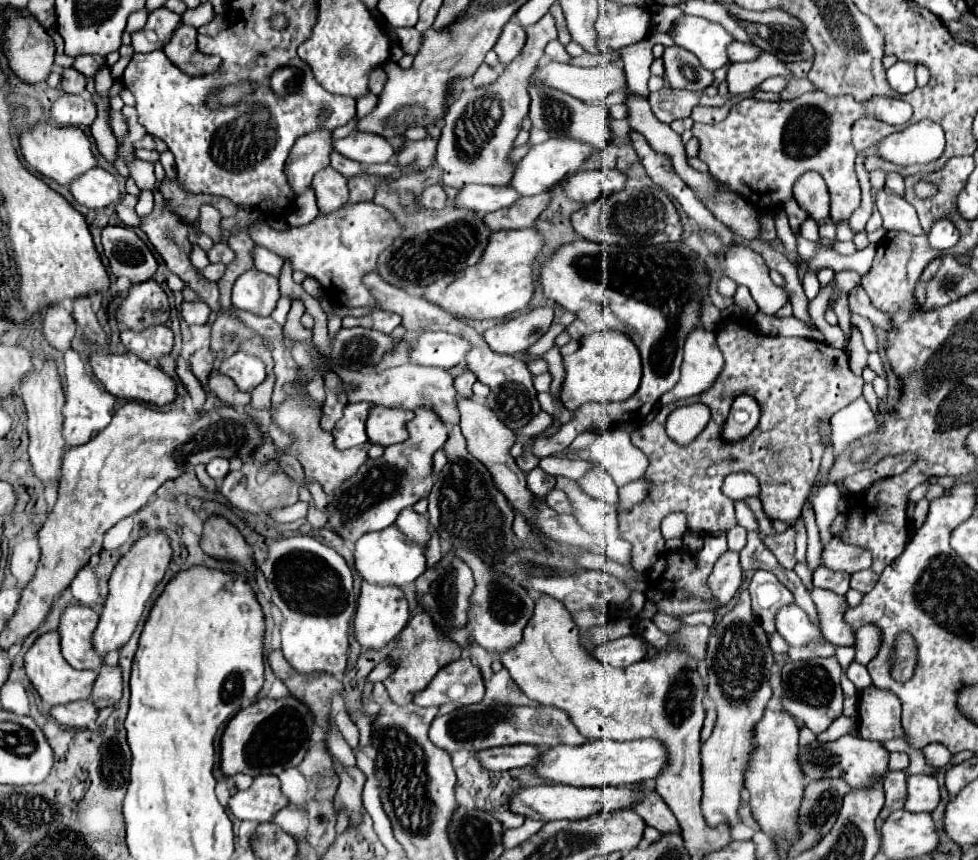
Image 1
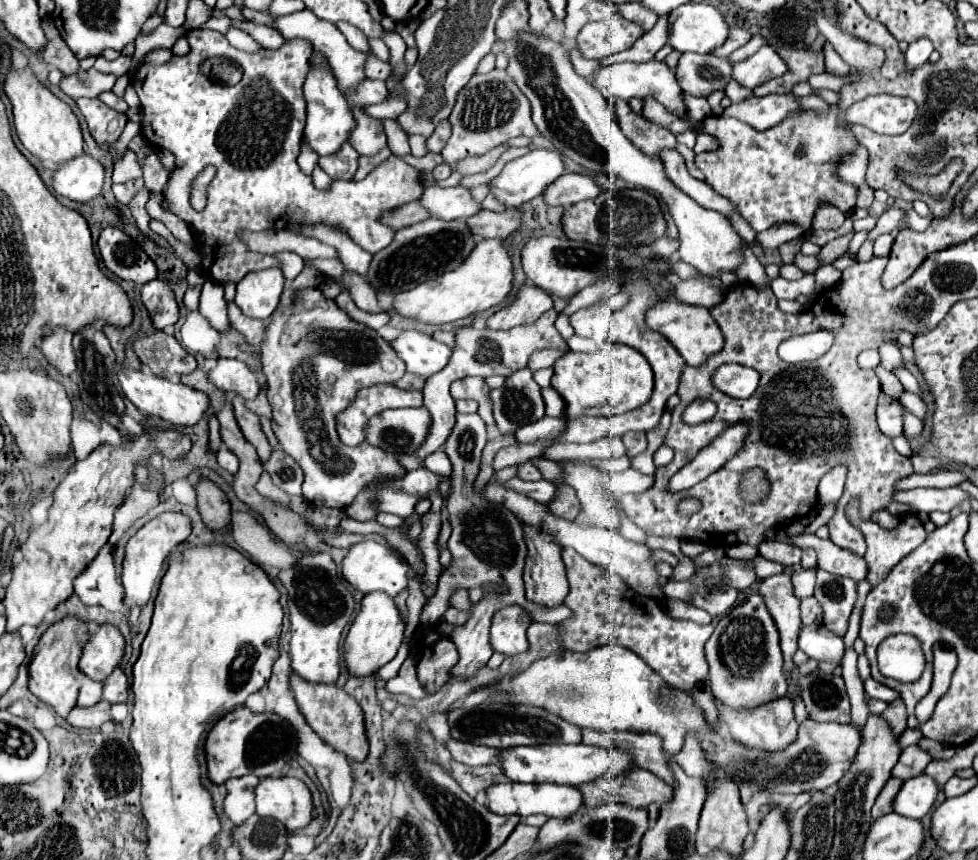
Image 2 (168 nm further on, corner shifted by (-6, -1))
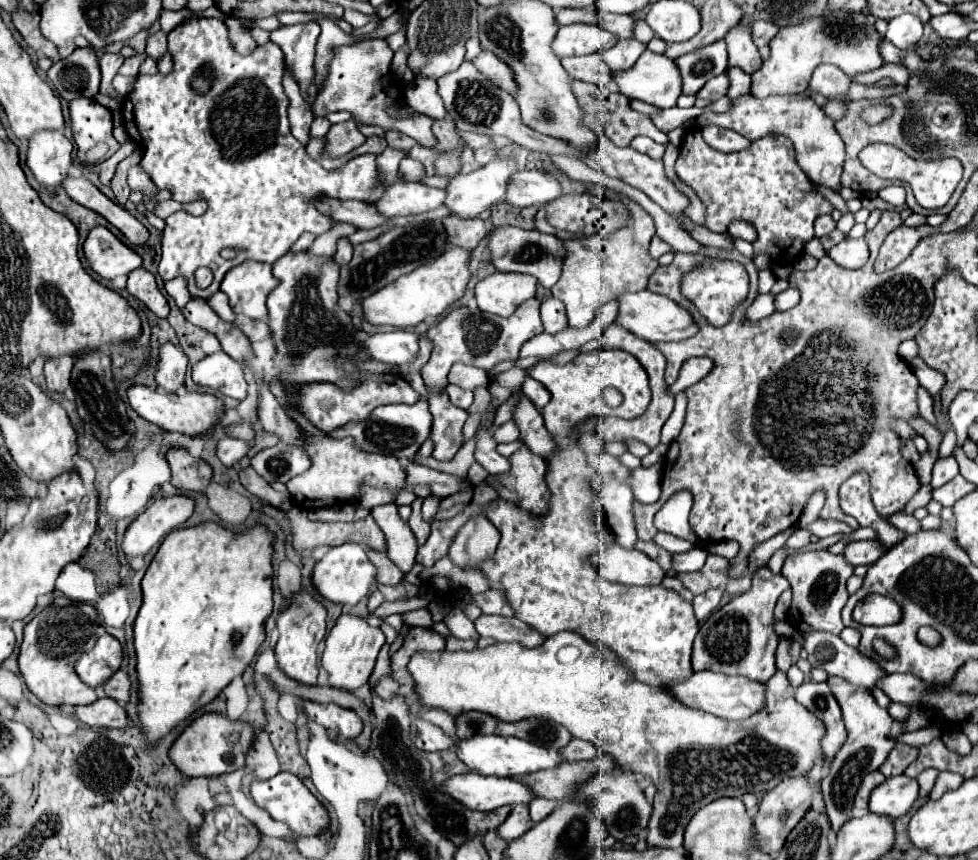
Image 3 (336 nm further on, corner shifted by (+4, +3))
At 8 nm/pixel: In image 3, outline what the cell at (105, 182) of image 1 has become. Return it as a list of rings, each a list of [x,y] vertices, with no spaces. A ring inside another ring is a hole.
[[[58,130],[36,132],[28,140],[26,164],[40,184],[62,184],[72,166],[72,142]]]

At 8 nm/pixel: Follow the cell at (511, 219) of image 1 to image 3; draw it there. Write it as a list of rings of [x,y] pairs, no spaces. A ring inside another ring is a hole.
[[[448,216],[442,220],[444,228],[446,228],[446,242],[450,246],[458,246],[462,250],[474,250],[476,244],[488,234],[490,226],[488,222],[474,218],[474,220],[462,220],[462,218],[454,218]]]

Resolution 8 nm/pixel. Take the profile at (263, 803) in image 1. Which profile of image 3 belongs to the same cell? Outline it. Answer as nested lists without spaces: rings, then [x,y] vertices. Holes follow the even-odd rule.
[[[280,772],[270,780],[256,780],[252,784],[252,798],[260,808],[268,810],[274,820],[286,822],[290,826],[290,830],[294,830],[298,836],[318,836],[318,834],[322,834],[324,828],[328,828],[330,816],[328,816],[326,808],[300,782],[300,778],[290,772]]]

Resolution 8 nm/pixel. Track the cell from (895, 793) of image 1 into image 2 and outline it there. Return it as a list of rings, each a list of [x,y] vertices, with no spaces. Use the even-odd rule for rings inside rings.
[[[890,778],[888,780],[888,784],[880,792],[880,796],[876,798],[876,804],[872,808],[872,818],[878,818],[878,816],[894,812],[894,798],[900,792],[902,784],[904,784],[904,780],[900,780],[900,778]]]

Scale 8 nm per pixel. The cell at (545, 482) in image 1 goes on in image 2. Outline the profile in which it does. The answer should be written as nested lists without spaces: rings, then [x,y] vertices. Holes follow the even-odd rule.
[[[524,462],[524,464],[518,466],[518,478],[522,478],[522,480],[542,480],[542,472],[532,462]]]

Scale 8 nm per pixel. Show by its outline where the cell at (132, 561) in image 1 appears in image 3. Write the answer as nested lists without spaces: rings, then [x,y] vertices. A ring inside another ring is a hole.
[[[172,494],[154,500],[126,530],[122,550],[126,556],[146,554],[166,534],[182,526],[194,512],[194,500],[182,494]]]

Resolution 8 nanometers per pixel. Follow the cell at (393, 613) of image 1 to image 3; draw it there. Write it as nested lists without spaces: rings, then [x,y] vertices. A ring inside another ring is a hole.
[[[344,612],[338,618],[336,626],[330,630],[326,638],[326,648],[322,652],[322,668],[328,672],[328,684],[334,688],[350,690],[350,692],[364,686],[374,670],[376,656],[384,642],[386,642],[386,636],[380,628],[368,626],[366,618],[358,618]]]

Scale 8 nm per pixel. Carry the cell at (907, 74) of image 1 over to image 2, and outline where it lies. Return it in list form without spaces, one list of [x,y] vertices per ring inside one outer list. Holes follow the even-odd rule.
[[[920,38],[920,40],[912,42],[912,46],[908,46],[908,52],[906,52],[906,62],[904,62],[906,70],[914,72],[922,64],[926,64],[932,50],[934,48],[932,48],[932,42],[928,38]]]

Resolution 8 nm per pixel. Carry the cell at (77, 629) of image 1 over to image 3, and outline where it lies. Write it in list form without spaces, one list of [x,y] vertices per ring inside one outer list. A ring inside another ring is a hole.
[[[104,634],[98,638],[94,650],[80,656],[76,672],[84,684],[92,688],[102,688],[102,684],[120,670],[120,666],[122,666],[122,646],[114,636]]]

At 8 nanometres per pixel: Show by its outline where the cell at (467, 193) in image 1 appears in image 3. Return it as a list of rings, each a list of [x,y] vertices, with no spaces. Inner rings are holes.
[[[396,180],[390,188],[386,188],[384,196],[374,204],[378,214],[386,218],[424,214],[438,206],[442,206],[446,192],[440,188],[430,188],[418,182],[402,182]]]

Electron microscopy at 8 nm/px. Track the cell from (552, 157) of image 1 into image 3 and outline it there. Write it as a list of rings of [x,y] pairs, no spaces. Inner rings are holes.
[[[494,158],[492,162],[488,162],[486,166],[470,172],[470,174],[458,174],[446,186],[444,206],[450,210],[450,216],[476,218],[480,212],[488,210],[492,204],[504,200],[506,184],[508,184],[508,180],[510,180],[510,176],[514,172],[518,172],[518,170],[516,170],[516,164],[512,160],[508,160],[508,158]]]

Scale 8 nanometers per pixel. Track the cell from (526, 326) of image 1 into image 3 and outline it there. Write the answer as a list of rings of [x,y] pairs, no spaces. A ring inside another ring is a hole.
[[[494,272],[476,284],[476,300],[480,310],[510,316],[518,304],[536,296],[536,280],[530,274]]]

